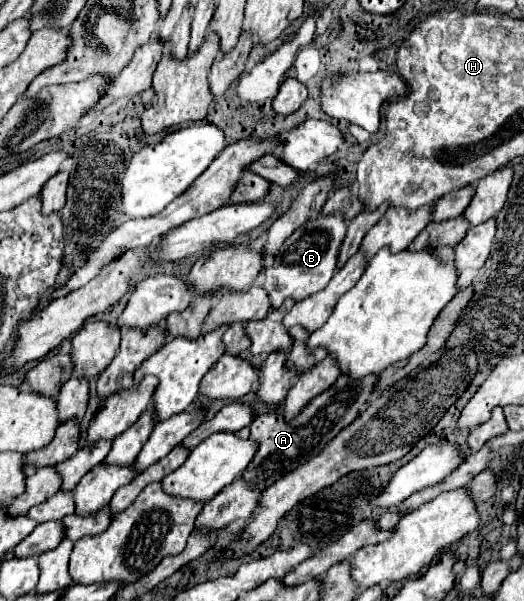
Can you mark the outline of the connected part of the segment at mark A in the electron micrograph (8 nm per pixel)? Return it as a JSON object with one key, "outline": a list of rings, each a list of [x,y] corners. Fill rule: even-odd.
{"outline":[[[339,376],[333,388],[327,388],[325,392],[315,396],[293,420],[285,420],[283,414],[279,412],[257,416],[255,422],[249,426],[249,430],[251,430],[251,440],[259,442],[259,448],[251,464],[245,468],[243,480],[253,482],[253,486],[259,492],[263,492],[275,480],[295,470],[297,466],[305,464],[367,408],[373,388],[377,386],[377,380],[379,376],[365,376],[365,380],[345,380],[345,376]]]}

